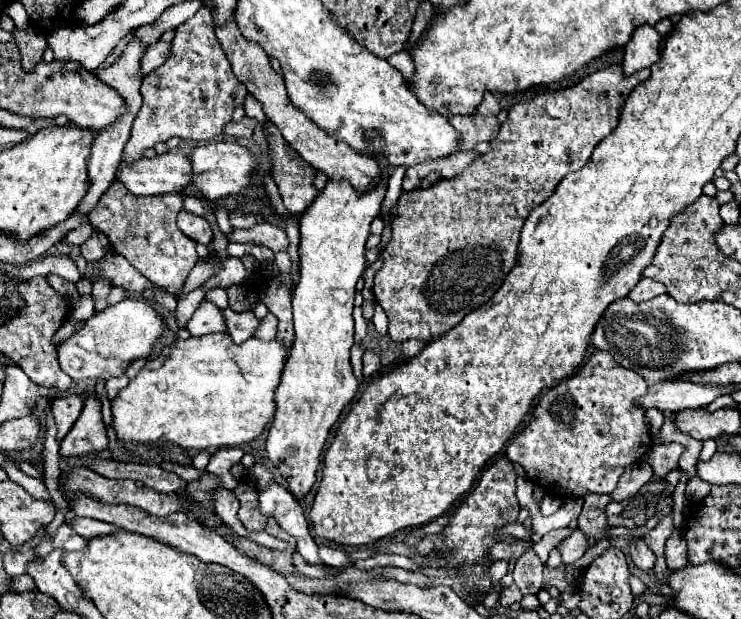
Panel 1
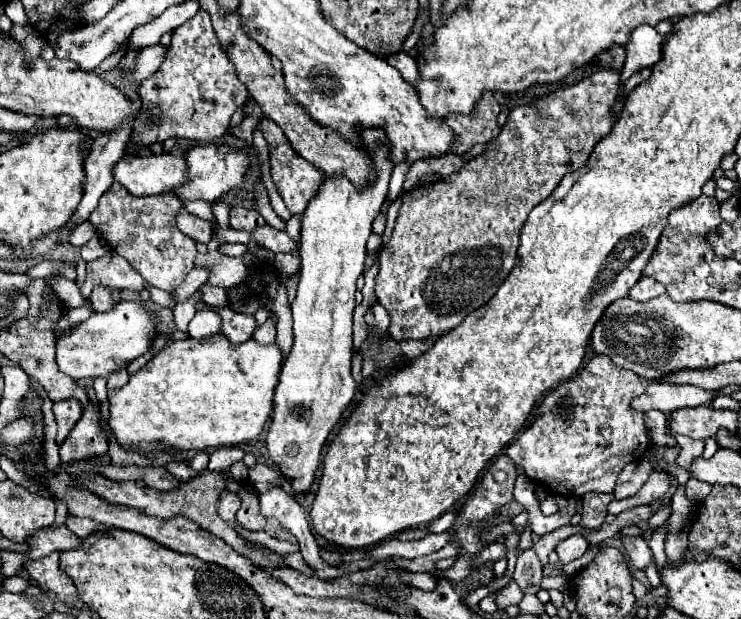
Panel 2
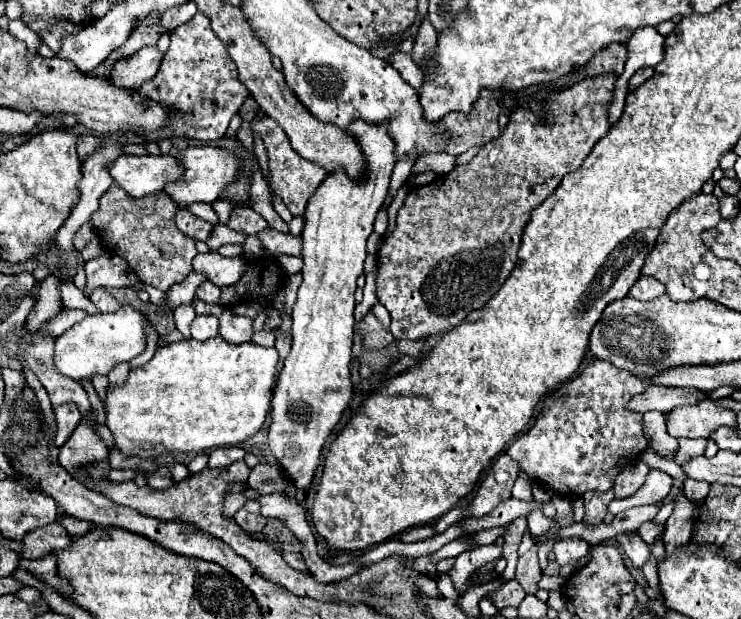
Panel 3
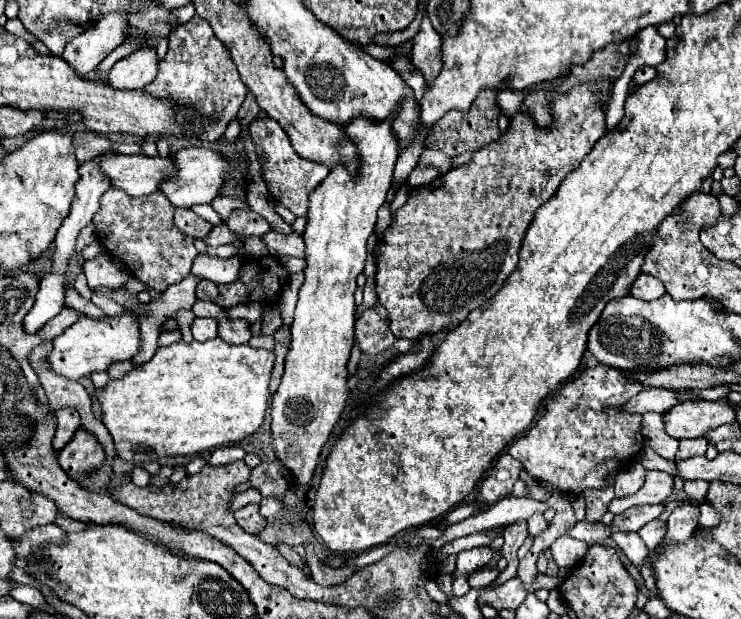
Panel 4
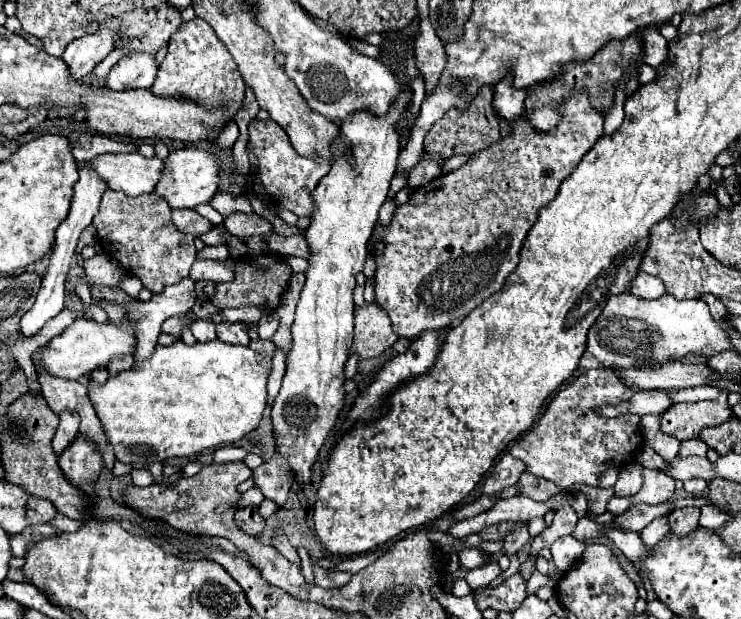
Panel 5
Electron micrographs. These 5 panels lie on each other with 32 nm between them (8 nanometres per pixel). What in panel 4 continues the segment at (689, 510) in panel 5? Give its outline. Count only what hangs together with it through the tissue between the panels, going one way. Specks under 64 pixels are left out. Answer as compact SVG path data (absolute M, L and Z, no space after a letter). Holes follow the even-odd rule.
M680 504L674 508L674 512L668 518L668 530L664 540L666 542L684 542L692 536L692 532L698 528L698 508L692 504Z

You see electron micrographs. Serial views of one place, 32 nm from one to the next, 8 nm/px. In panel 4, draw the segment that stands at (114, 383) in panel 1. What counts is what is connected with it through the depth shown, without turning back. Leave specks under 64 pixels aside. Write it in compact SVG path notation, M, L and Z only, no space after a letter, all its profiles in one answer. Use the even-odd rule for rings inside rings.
M116 362L116 366L110 366L108 370L108 376L110 378L124 378L128 372L132 370L132 362Z

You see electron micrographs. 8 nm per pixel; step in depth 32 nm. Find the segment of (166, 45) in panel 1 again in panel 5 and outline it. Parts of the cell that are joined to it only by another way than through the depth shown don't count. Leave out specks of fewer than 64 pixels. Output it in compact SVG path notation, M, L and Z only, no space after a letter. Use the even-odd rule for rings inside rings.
M130 54L114 64L108 74L106 88L130 90L148 88L156 78L156 58L152 54Z

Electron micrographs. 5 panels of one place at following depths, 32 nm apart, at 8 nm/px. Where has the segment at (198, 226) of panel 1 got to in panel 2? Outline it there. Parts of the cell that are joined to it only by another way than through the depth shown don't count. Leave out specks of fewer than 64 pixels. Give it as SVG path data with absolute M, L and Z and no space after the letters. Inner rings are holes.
M184 208L178 212L178 228L184 230L186 236L190 236L192 240L202 242L202 244L208 244L212 238L212 224L208 220L202 220L202 218L190 214Z

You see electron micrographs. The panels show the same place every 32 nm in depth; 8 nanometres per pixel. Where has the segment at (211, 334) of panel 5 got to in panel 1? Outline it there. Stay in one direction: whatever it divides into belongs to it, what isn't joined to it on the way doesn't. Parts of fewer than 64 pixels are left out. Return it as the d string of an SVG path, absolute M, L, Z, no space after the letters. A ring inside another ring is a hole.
M202 300L200 306L196 308L194 316L188 322L188 332L192 336L204 336L204 334L214 334L214 332L224 332L226 330L226 318L222 314L222 310L210 302L210 300Z

